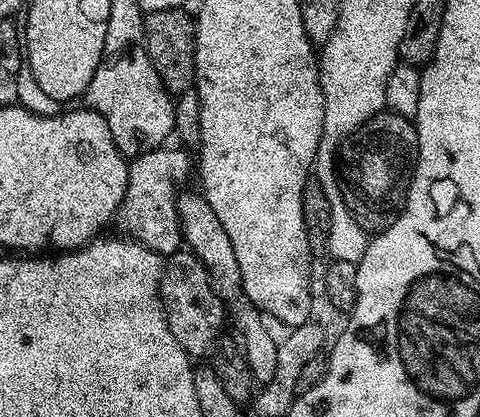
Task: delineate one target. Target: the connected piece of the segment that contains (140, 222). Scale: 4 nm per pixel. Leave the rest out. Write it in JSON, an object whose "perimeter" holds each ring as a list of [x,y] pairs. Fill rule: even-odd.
{"perimeter":[[[180,146],[168,147],[149,148],[129,163],[126,194],[114,217],[115,227],[120,227],[127,239],[136,240],[165,258],[182,248],[176,197],[181,187],[179,184],[188,176],[188,156],[183,152],[185,149]]]}

